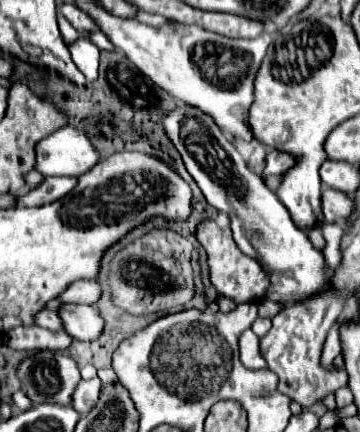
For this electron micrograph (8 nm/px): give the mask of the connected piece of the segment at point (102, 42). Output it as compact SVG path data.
M100 30L85 33L83 37L93 42L100 50L115 50L115 46L112 44L112 42L110 42L108 37Z

